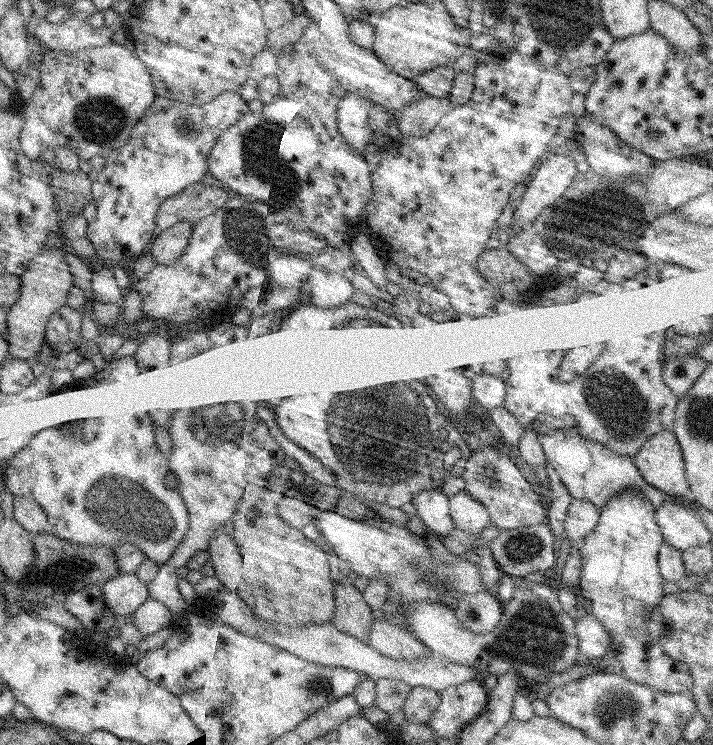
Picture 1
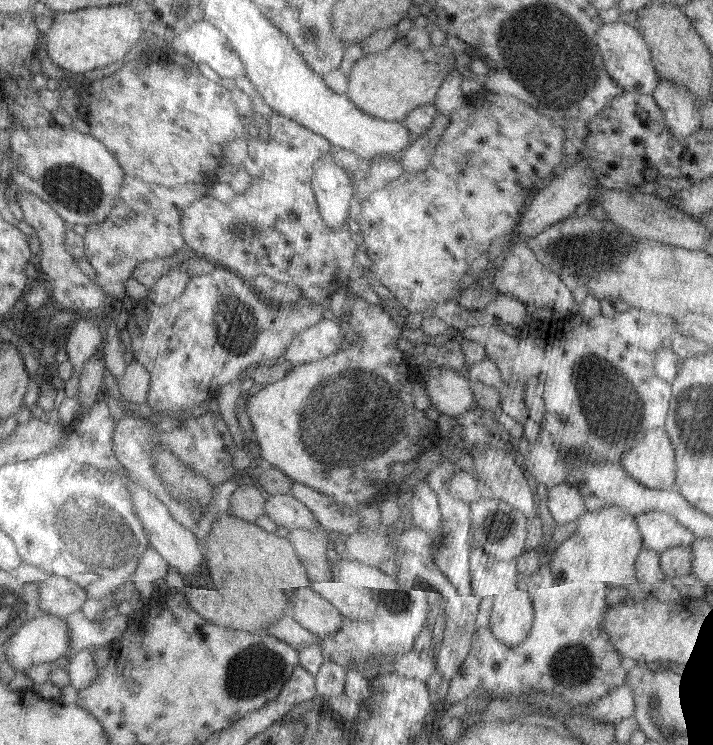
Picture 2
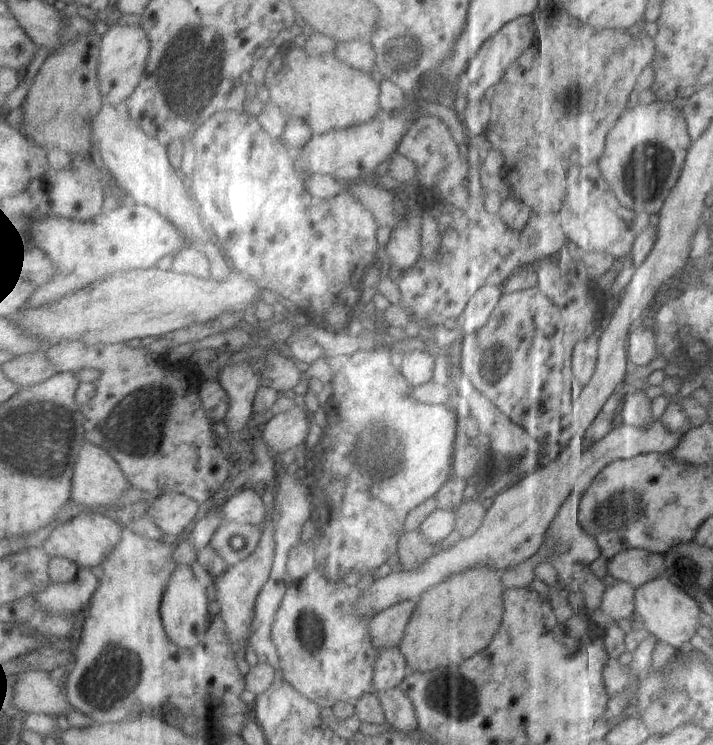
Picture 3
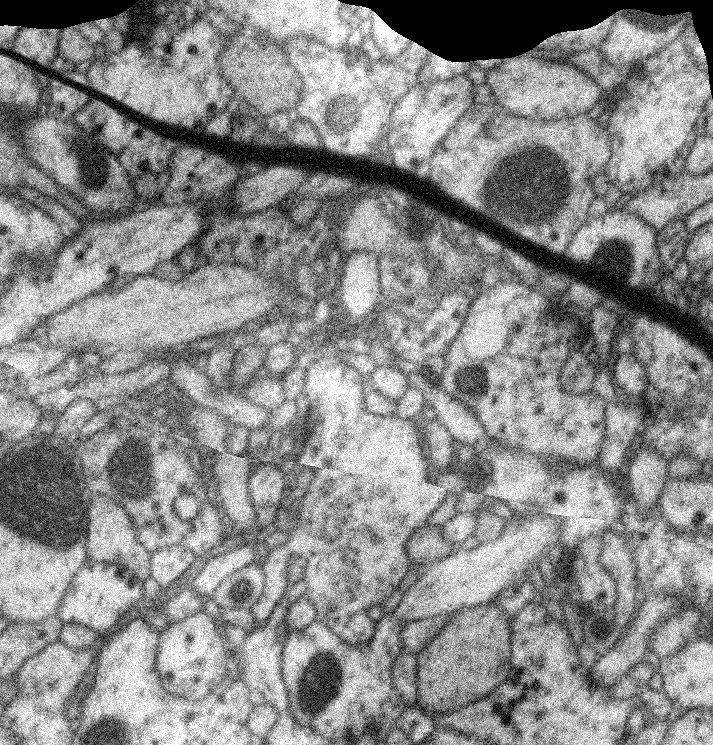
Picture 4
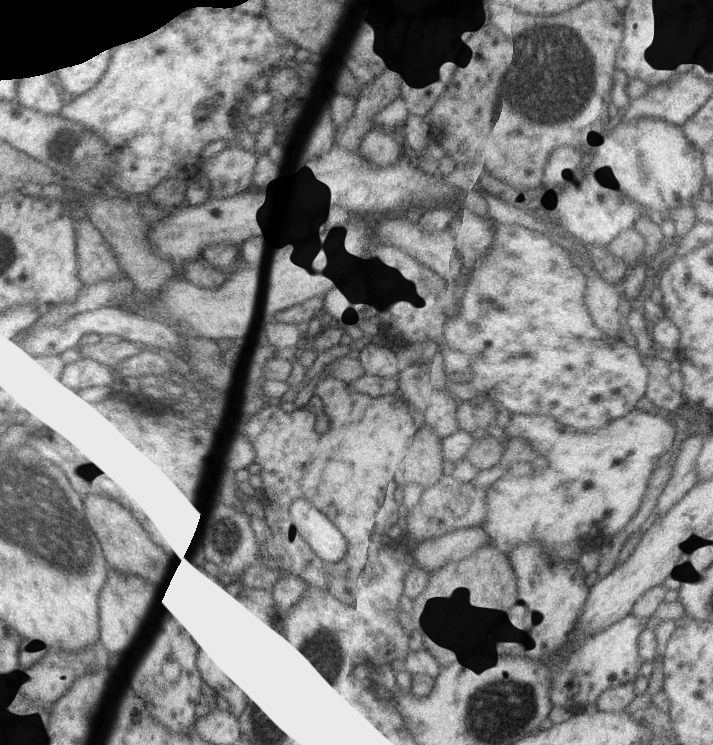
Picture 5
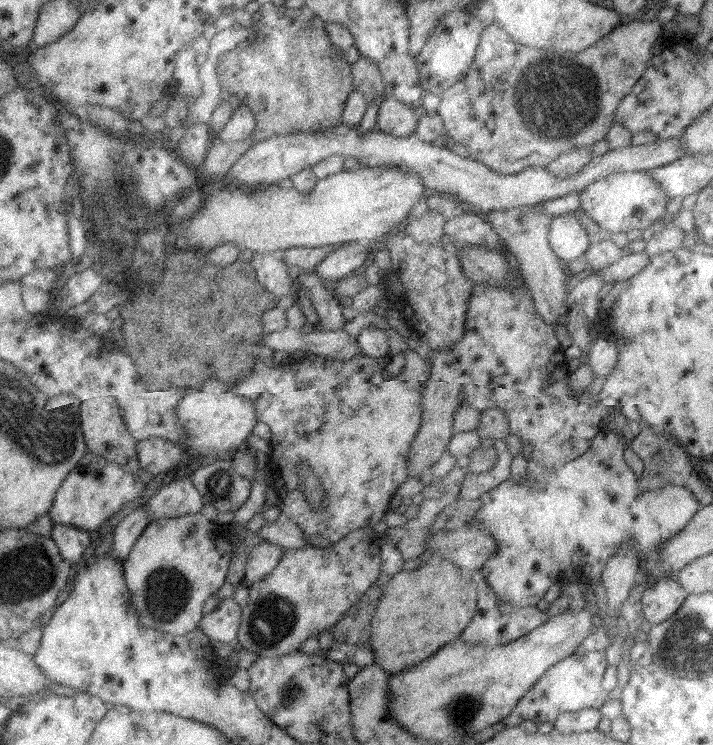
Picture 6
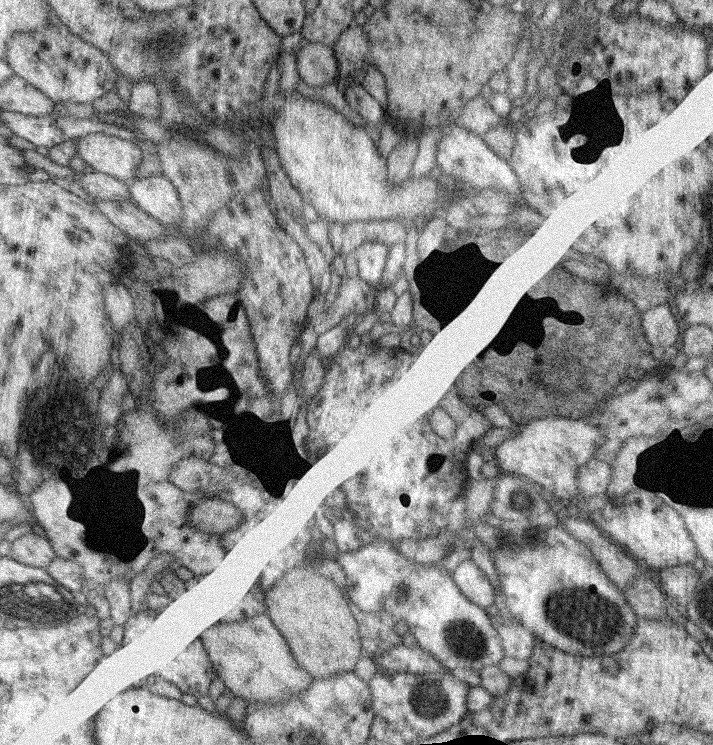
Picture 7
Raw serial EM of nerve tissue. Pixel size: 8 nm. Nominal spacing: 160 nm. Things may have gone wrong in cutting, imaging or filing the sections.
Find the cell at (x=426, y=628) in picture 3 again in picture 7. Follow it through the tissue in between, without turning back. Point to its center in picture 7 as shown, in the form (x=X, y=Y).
(x=307, y=611)

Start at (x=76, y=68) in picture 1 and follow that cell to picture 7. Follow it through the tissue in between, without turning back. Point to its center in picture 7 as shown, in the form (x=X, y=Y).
(x=111, y=156)

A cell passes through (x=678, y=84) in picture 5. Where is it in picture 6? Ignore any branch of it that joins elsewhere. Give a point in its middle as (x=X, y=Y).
(x=271, y=161)

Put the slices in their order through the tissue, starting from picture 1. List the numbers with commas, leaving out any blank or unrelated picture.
1, 2, 3, 4, 5, 6, 7

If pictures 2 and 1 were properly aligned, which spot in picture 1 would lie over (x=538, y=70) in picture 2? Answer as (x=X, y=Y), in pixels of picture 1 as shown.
(x=550, y=29)

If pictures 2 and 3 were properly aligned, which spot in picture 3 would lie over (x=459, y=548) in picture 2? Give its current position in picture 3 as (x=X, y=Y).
(x=271, y=566)

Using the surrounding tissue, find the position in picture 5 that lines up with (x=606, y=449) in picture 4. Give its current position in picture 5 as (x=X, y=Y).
(x=647, y=391)

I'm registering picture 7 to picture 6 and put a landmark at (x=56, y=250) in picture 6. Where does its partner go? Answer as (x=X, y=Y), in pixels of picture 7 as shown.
(x=696, y=302)

